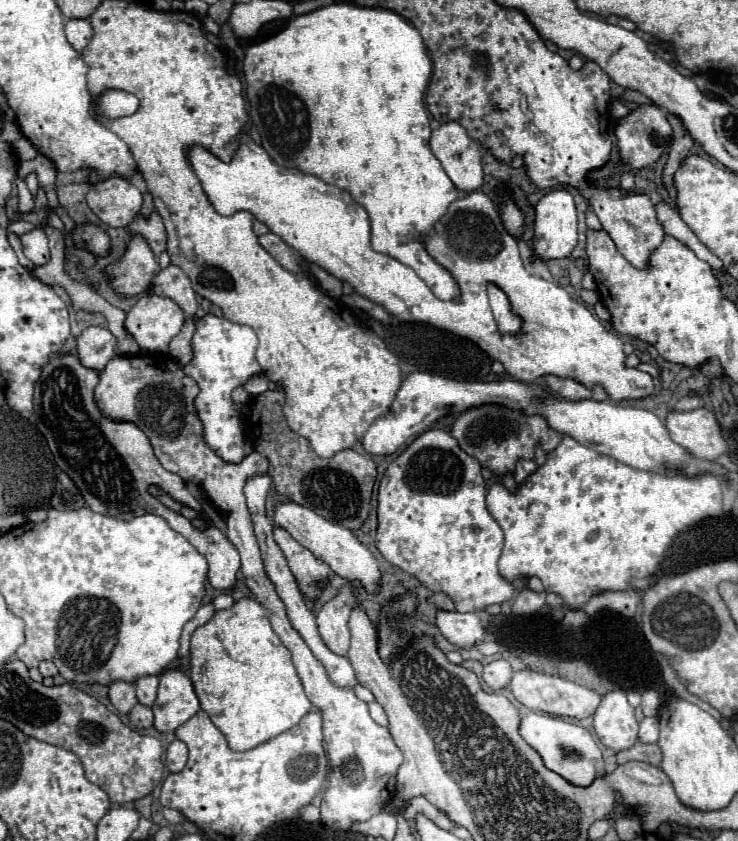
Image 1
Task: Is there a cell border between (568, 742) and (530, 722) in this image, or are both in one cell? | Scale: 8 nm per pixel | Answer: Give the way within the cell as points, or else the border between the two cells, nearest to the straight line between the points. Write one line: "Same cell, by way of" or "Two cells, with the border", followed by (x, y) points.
Same cell, by way of (552, 727)

